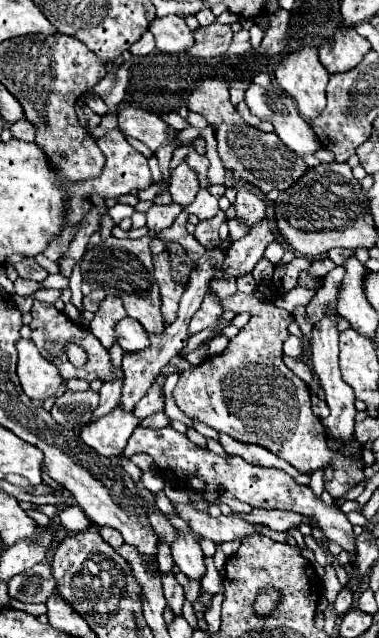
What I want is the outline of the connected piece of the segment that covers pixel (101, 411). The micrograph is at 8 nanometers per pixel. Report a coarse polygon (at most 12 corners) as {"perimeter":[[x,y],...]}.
{"perimeter":[[121,381],[103,383],[93,419],[111,413],[121,397]]}

